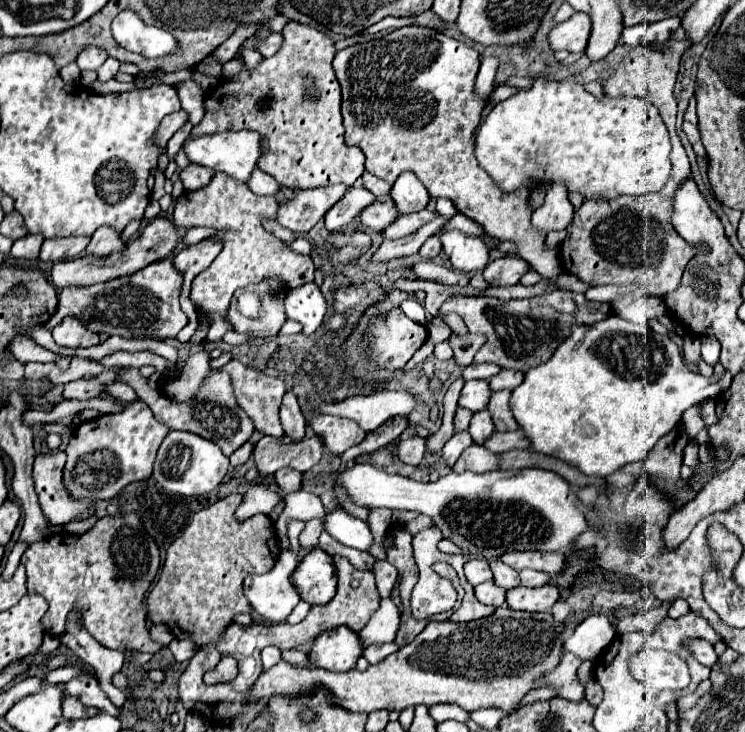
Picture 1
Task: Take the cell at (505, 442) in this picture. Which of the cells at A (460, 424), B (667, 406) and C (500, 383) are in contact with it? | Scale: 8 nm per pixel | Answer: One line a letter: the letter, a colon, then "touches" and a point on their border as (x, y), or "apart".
A: apart
B: touches (525, 436)
C: apart

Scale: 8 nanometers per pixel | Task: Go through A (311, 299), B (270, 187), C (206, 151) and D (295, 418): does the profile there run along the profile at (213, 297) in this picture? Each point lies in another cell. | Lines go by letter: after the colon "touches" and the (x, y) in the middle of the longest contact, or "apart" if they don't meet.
A: touches (300, 285)
B: touches (257, 193)
C: touches (232, 177)
D: apart

